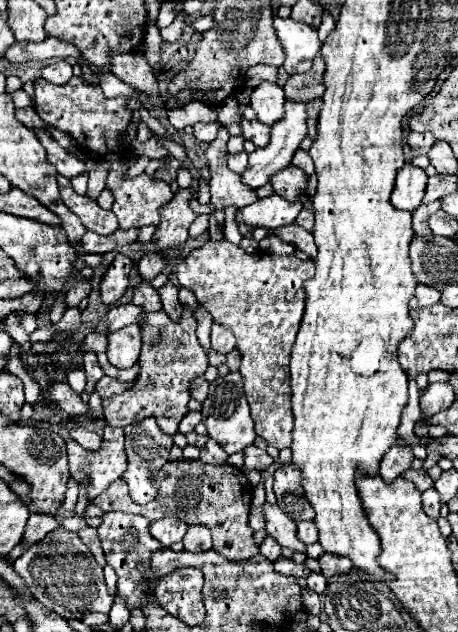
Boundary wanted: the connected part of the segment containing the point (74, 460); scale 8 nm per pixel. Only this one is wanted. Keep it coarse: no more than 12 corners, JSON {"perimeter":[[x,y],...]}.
{"perimeter":[[122,428],[100,450],[66,440],[70,474],[94,500],[126,472]]}

